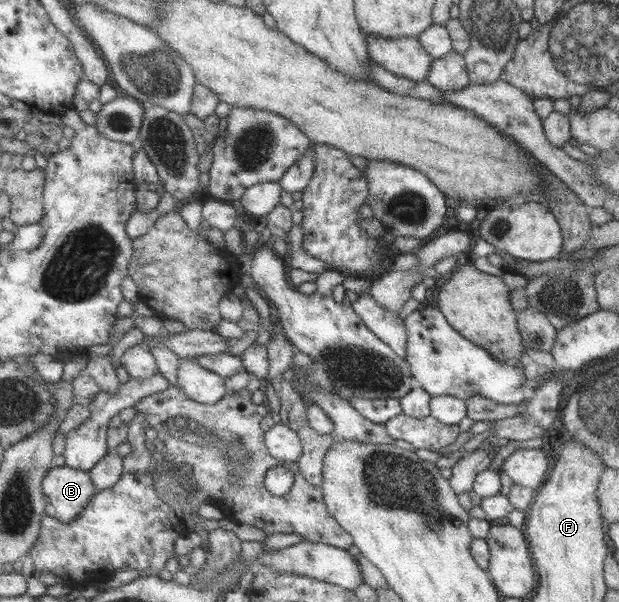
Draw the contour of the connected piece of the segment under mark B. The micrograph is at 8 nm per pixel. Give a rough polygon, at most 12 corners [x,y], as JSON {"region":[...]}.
{"region":[[53,466],[47,515],[79,518],[98,493],[90,471]]}

